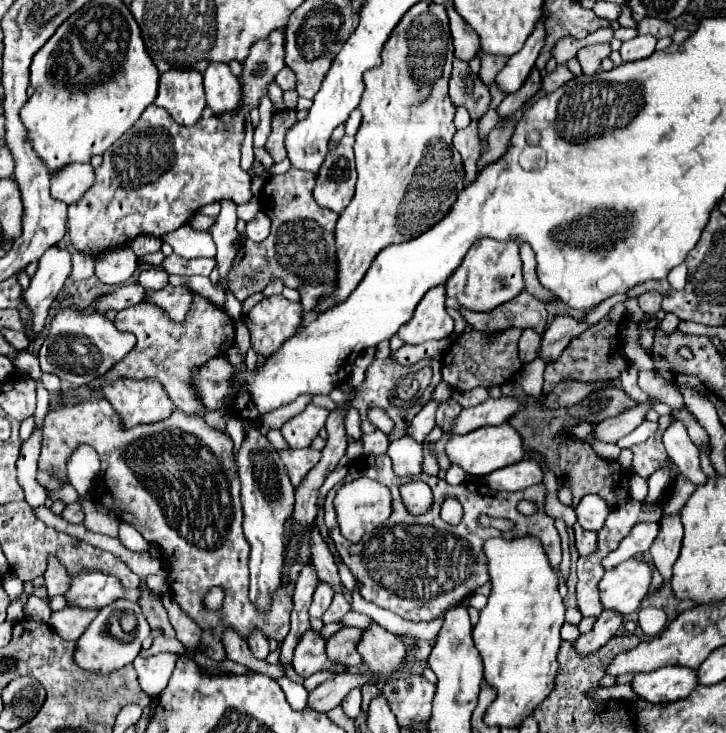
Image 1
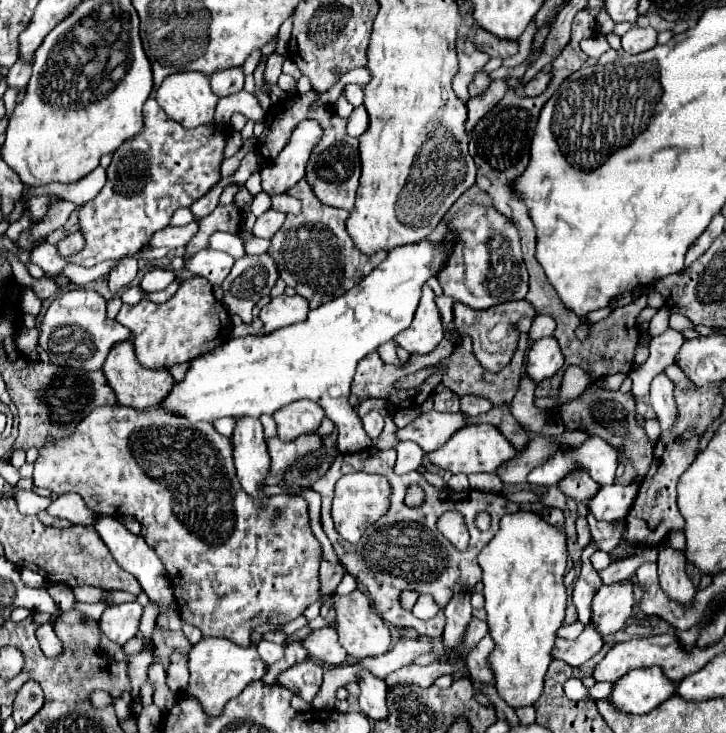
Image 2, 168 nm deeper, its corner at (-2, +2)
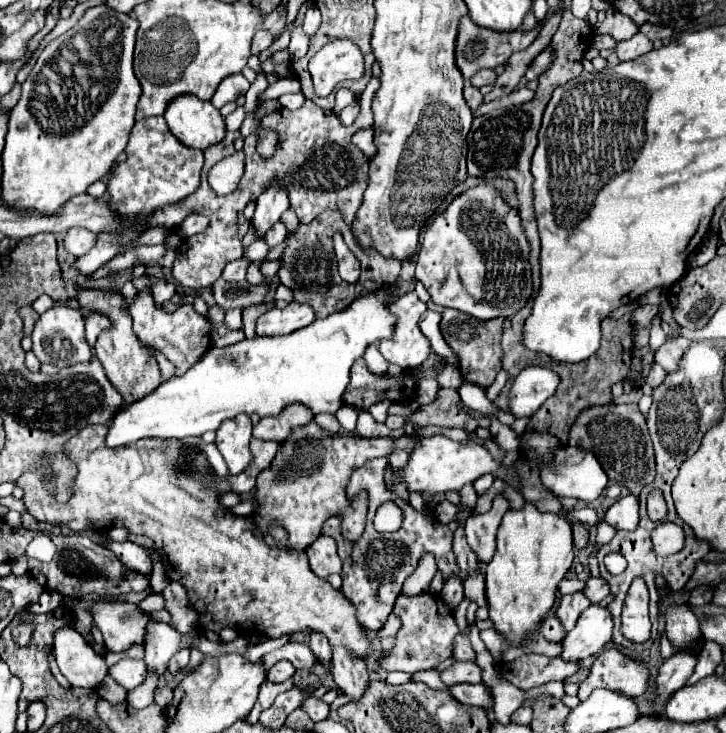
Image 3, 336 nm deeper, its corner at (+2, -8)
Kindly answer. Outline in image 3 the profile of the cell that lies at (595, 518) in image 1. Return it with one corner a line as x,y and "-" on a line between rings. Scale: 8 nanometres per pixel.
628,494
618,498
604,514
604,522
614,528
634,530
638,526
638,498

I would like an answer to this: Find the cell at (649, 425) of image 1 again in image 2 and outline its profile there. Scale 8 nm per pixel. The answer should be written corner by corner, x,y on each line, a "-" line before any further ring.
590,436
588,440
584,440
578,448
570,448
568,452
554,452
542,466
534,468
528,474
528,482
530,484
538,484
538,486
554,486
558,484
562,478
566,478
568,474
576,472
576,470
584,470
588,472
600,486
606,484
614,484
616,482
616,466
618,466
618,450
614,450
612,446
606,446
606,442
602,442
602,438
594,438

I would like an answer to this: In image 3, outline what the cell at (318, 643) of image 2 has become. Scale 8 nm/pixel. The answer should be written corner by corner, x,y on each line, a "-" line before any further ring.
288,642
286,646
262,656
262,662
264,662
266,670
272,664
276,664
278,660
288,660
288,662
294,664
294,668
300,668
300,670
310,670
318,662
318,658
308,648
308,644
300,644
300,642

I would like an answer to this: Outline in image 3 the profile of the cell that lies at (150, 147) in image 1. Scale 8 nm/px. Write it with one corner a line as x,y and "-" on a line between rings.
148,116
146,120
138,120
130,132
130,142
126,146
126,160
120,162
112,174
110,174
110,180
108,180
108,206
110,210
120,218
120,224
124,226
124,232
106,232
106,234
100,234
94,248
84,254
82,258
76,260
76,270
80,274
92,274
96,272
100,266
104,266
106,262
110,262
120,248
128,248
132,246
142,234
144,234
144,228
148,226
148,218
158,210
158,208
166,208
170,204
176,204
180,200
184,200
186,196
194,194
194,190
198,190
200,186
200,170
204,166
204,152
202,150
194,150
190,146
184,146
180,140
176,140
172,136
172,132
168,130
168,124
162,116

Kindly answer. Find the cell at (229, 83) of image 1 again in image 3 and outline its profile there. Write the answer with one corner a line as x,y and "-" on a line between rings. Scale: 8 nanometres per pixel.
238,74
238,76
228,76
228,78
222,80
222,84
216,88
216,92
214,92
214,96
212,96
212,104
214,104
216,108
222,108
224,104
234,102
238,96
244,96
248,88
250,88
250,84
248,84
248,80
246,80
242,74

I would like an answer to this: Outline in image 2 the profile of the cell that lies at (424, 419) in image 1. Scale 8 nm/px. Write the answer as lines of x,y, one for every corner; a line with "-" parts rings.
386,414
384,418
386,418
386,426
384,426
382,434
376,438
376,446
378,446
378,448
394,448
394,446
398,444
398,438
394,436
396,424
390,420
390,414

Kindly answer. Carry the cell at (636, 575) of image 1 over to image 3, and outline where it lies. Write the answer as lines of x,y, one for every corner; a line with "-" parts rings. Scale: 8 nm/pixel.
590,604
578,618
574,630
570,630
562,642
564,660
584,660
600,654
608,642
612,642
614,618
610,610
600,604

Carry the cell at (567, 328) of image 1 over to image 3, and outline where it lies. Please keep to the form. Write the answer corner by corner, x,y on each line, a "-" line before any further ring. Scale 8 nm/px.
526,366
512,384
510,390
510,412
518,418
532,416
554,392
558,386
558,376
548,368
530,368

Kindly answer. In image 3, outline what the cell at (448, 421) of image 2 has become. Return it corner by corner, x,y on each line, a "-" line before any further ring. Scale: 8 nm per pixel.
310,422
308,426
294,430
288,436
288,440
282,444
270,470
264,470
256,482
256,502
260,504
260,508
254,512
254,520
260,526
260,530
264,532
266,544
270,544
270,546
274,544
274,540
268,536
266,528
268,528
268,524
272,524
276,520
280,526
284,526
288,530
288,546
292,550
304,550
318,538
324,520
332,516
340,516
343,536
350,542
357,541
365,529
368,497
366,492
360,493
352,501
346,496
344,486
346,486
352,470
356,466
362,466
366,460
372,460
378,456
390,456
390,452
394,452
398,448
412,452
414,444
418,444
418,440
420,440
420,436
406,436
406,434
396,438
396,440
392,440
392,438
366,440
366,438
360,438
356,434
328,434
328,432
320,430
316,426
316,422

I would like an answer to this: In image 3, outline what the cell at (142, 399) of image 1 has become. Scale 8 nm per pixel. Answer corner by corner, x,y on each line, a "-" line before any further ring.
80,290
78,292
80,298
80,308
82,314
86,312
104,312
110,320
112,320
112,330
102,332
102,336
98,336
96,346
94,346
94,354
96,358
102,362
108,380
112,382
112,386
122,394
124,404
134,404
134,400
142,400
142,396
148,396
150,392
154,392
154,388
158,388
158,384
162,384
162,376
160,376
160,368
158,362
152,354
150,348
146,348
132,330
132,320
128,310
124,308
122,296
118,292
100,292
100,290

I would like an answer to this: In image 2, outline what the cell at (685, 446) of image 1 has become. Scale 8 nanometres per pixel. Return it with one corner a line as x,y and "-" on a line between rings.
660,372
654,380
652,380
652,388
650,388
650,406
654,408
662,430
666,426
674,426
674,382

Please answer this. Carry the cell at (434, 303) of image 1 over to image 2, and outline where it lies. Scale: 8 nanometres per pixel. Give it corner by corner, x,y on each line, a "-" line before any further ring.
422,286
422,298
414,314
414,320
410,328
402,330
402,334
394,338
394,342
410,354
428,354
440,344
442,338
444,328
440,312
434,304
434,292
428,286

